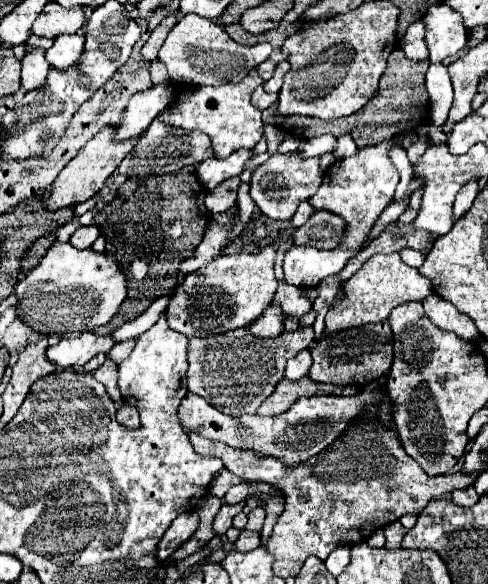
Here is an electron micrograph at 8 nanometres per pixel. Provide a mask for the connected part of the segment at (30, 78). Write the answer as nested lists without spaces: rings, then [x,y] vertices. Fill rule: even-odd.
[[[37,48],[29,54],[25,54],[25,58],[21,60],[23,70],[21,70],[21,82],[25,92],[31,92],[35,88],[41,88],[47,84],[47,74],[51,70],[51,64],[47,64],[45,58],[45,50]]]

